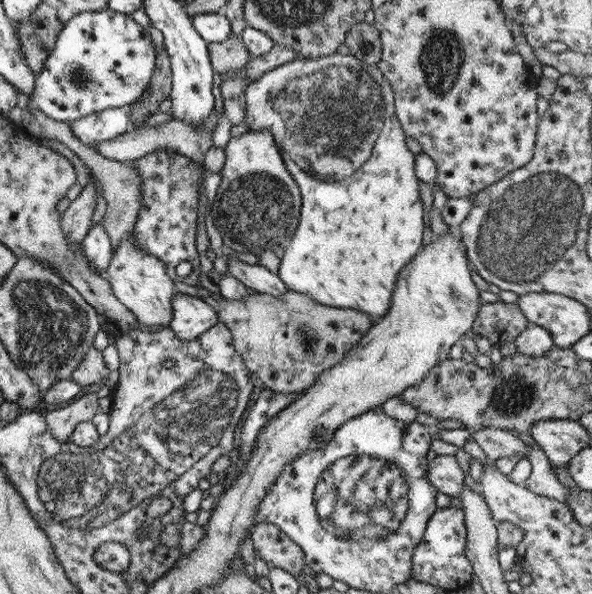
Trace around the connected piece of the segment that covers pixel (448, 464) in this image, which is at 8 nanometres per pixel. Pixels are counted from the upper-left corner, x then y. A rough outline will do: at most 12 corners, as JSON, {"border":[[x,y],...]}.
{"border":[[453,456],[429,461],[438,493],[458,498],[464,476]]}

